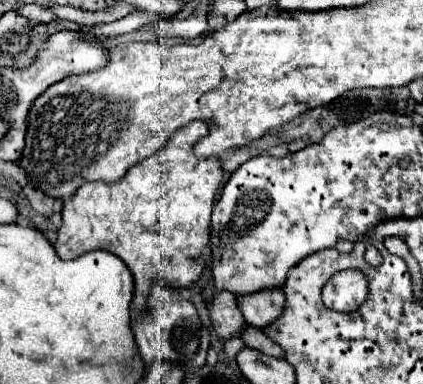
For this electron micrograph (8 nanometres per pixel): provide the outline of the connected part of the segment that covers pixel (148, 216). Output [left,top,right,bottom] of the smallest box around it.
[55,120,223,314]

